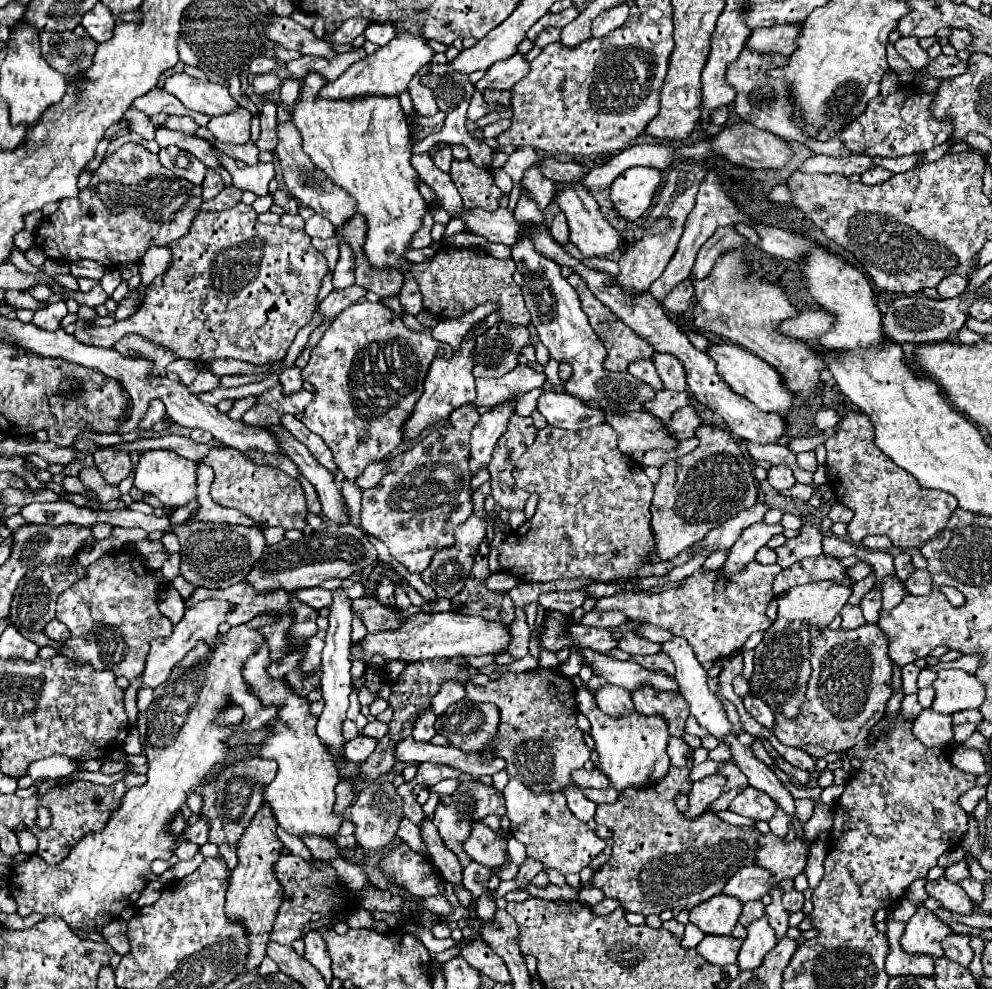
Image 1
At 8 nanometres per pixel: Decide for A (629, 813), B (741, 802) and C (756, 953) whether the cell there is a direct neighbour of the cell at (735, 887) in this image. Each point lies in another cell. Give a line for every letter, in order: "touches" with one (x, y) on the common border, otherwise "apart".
A: touches (734, 874)
B: apart
C: apart

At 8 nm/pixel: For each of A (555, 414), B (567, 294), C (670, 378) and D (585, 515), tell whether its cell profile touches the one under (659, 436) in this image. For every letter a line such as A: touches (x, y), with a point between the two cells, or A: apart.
A: touches (604, 415)
B: touches (622, 411)
C: apart
D: touches (617, 439)

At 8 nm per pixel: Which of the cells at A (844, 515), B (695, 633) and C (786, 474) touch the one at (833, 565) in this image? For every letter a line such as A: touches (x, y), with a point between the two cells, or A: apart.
A: apart
B: touches (772, 584)
C: apart

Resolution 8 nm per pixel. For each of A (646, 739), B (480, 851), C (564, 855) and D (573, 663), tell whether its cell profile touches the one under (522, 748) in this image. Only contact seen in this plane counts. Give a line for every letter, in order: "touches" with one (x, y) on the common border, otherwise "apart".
A: touches (575, 700)
B: apart
C: touches (532, 790)
D: touches (563, 673)

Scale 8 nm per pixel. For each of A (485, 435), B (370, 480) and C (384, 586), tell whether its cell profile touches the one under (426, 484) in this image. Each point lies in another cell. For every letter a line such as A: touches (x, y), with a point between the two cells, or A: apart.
A: touches (469, 447)
B: touches (383, 477)
C: apart

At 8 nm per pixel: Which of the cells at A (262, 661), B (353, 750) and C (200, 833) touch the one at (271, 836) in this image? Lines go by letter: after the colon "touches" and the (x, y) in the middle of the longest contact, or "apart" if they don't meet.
A: touches (272, 812)
B: apart
C: apart

